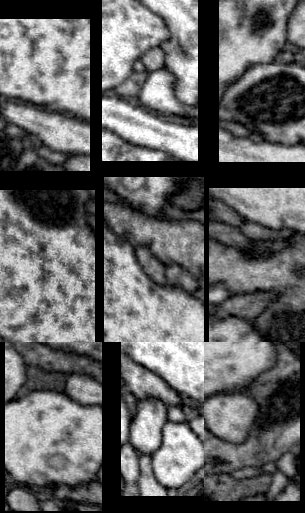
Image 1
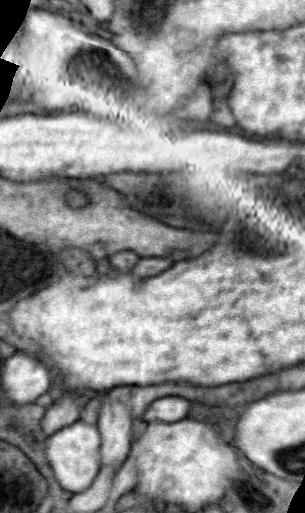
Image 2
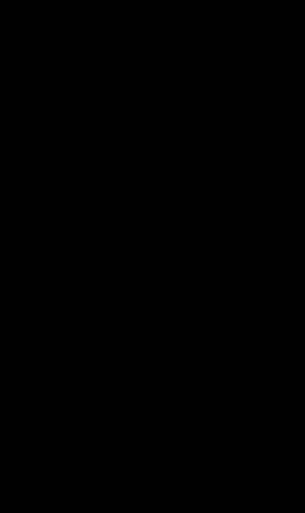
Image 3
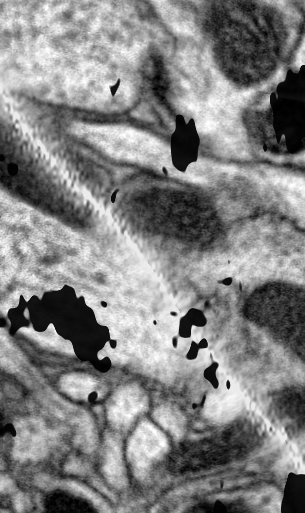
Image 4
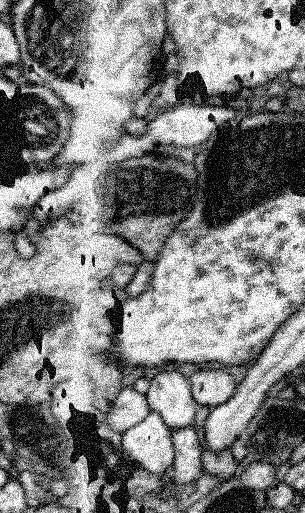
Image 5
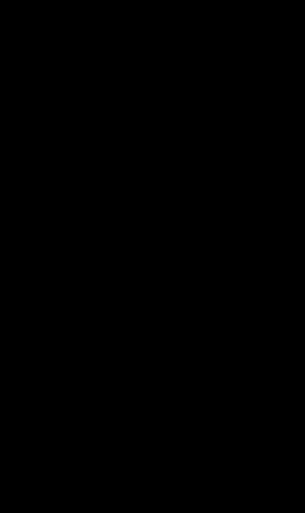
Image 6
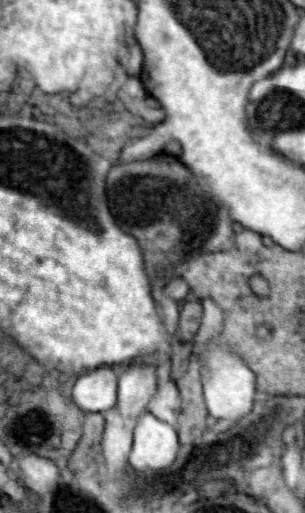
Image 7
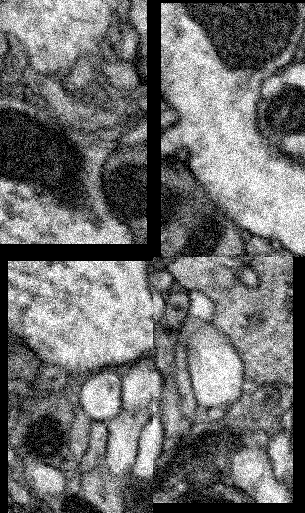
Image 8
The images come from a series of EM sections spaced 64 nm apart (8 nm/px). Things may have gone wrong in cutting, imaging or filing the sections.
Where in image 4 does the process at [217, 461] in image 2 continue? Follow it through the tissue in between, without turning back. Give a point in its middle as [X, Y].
[33, 439]

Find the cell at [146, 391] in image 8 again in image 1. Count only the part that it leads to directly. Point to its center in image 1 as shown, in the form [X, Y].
[145, 427]

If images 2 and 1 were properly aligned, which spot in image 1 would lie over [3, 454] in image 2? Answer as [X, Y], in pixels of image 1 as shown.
[216, 485]

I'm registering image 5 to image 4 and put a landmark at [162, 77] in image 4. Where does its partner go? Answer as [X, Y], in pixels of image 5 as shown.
[153, 59]

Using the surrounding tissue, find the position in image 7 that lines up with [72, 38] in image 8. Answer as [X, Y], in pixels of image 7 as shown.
[80, 56]

